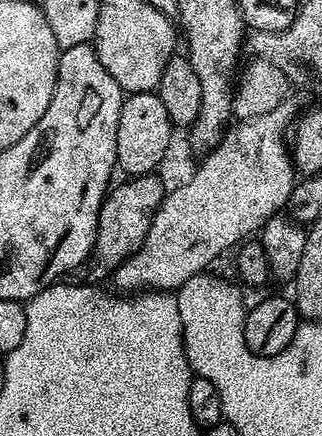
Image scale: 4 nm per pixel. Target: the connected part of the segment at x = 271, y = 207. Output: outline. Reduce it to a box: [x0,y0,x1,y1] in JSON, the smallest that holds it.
[113,98,297,294]

